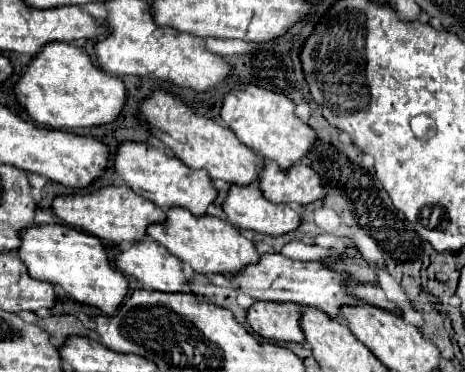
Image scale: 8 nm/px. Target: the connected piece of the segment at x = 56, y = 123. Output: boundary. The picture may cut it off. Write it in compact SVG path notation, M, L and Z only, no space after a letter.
M48 43L16 83L16 97L38 125L48 129L78 129L116 121L126 105L128 91L122 79L94 67L84 49L72 43Z

